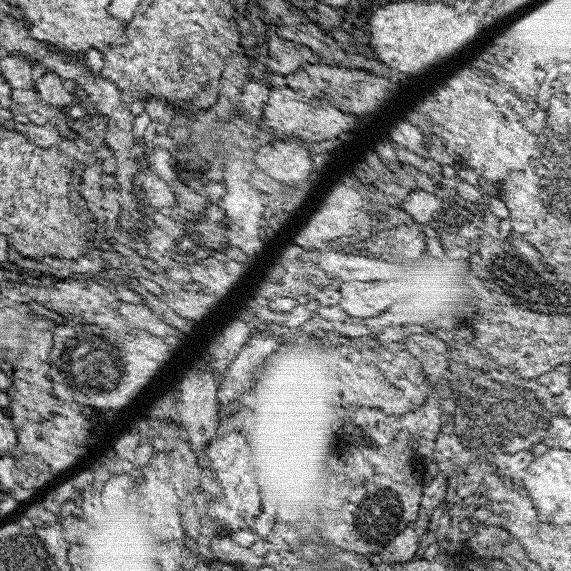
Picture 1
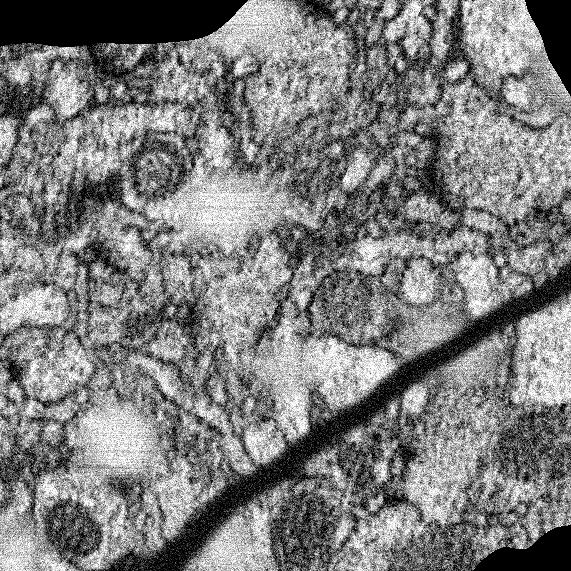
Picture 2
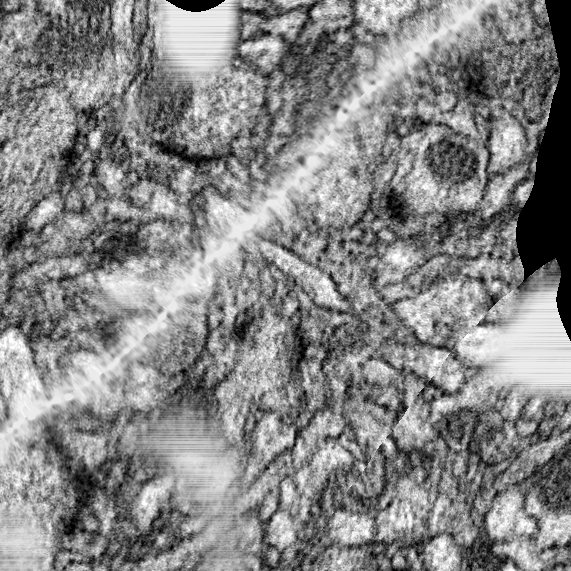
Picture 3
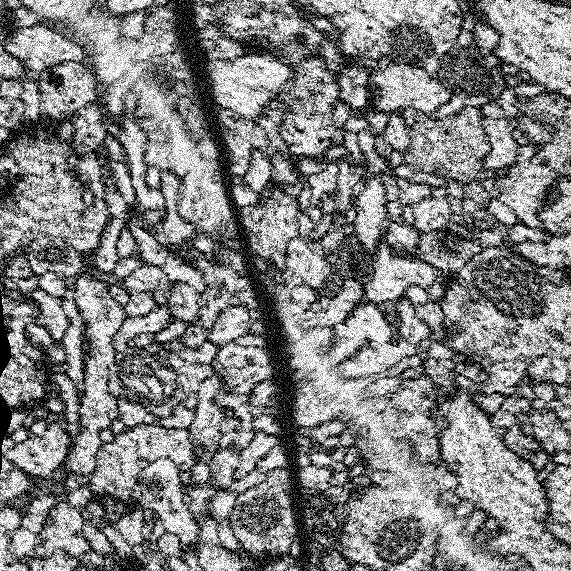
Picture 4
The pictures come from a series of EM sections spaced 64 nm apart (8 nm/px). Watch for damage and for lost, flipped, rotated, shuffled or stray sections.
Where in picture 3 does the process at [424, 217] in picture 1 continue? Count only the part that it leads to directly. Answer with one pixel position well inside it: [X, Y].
[112, 178]

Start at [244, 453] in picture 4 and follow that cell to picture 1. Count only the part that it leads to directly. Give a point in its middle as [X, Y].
[153, 509]

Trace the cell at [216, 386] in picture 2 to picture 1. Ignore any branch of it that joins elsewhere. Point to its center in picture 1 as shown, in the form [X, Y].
[284, 305]

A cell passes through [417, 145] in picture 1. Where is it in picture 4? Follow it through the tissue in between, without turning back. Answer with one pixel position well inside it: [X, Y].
[395, 134]

